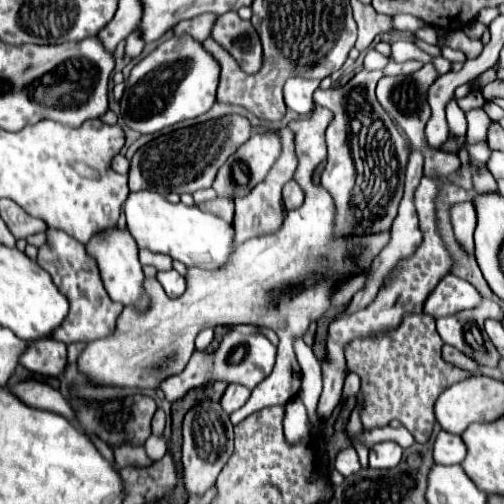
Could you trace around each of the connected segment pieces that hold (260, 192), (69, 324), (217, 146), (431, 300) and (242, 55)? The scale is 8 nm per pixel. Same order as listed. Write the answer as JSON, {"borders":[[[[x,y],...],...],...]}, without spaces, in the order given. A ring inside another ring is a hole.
{"borders":[[[[290,127],[280,129],[282,137],[282,155],[278,163],[270,169],[268,177],[258,183],[248,195],[236,199],[236,215],[234,215],[234,229],[236,229],[236,241],[244,243],[252,237],[262,237],[272,231],[278,231],[284,223],[284,207],[282,207],[282,187],[294,179],[294,171],[298,167],[298,157],[294,155],[294,131]]],[[[50,229],[48,241],[38,249],[36,263],[52,275],[52,281],[56,283],[56,287],[70,301],[70,313],[68,313],[66,321],[54,331],[54,339],[58,339],[66,345],[74,343],[74,341],[88,343],[88,341],[94,341],[94,339],[100,339],[100,337],[112,333],[116,317],[120,315],[120,303],[114,303],[106,295],[98,265],[82,243],[78,243],[74,237],[62,233],[58,229]]],[[[226,115],[216,121],[206,121],[194,127],[176,129],[172,133],[160,135],[154,141],[140,147],[130,163],[130,191],[150,189],[160,195],[168,193],[196,193],[198,189],[212,187],[218,169],[226,159],[252,135],[250,123],[240,115]]],[[[446,275],[426,299],[424,313],[432,317],[444,317],[458,313],[462,309],[472,309],[478,303],[480,303],[480,293],[476,291],[474,285],[456,275]]],[[[238,13],[220,15],[212,27],[212,39],[218,41],[246,73],[256,73],[262,65],[262,47],[250,21],[242,21]]]]}

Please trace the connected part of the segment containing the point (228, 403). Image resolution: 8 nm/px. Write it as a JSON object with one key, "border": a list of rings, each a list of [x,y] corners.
{"border":[[[230,383],[228,389],[222,395],[222,407],[224,407],[224,411],[226,413],[234,413],[236,409],[240,409],[246,403],[246,399],[250,397],[250,393],[252,391],[248,387],[242,387],[238,383]]]}

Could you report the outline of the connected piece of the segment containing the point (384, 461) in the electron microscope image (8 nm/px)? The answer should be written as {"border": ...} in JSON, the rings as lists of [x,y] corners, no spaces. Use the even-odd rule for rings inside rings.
{"border":[[[382,441],[370,447],[370,467],[372,469],[392,469],[402,459],[402,447],[392,441]]]}

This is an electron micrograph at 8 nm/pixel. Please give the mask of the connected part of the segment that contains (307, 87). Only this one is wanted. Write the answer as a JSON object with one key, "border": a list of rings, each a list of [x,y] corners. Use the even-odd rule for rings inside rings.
{"border":[[[292,77],[286,81],[284,85],[284,103],[288,109],[300,113],[300,115],[308,115],[314,107],[314,91],[318,89],[320,81],[312,81],[312,79],[304,79],[304,77]]]}

